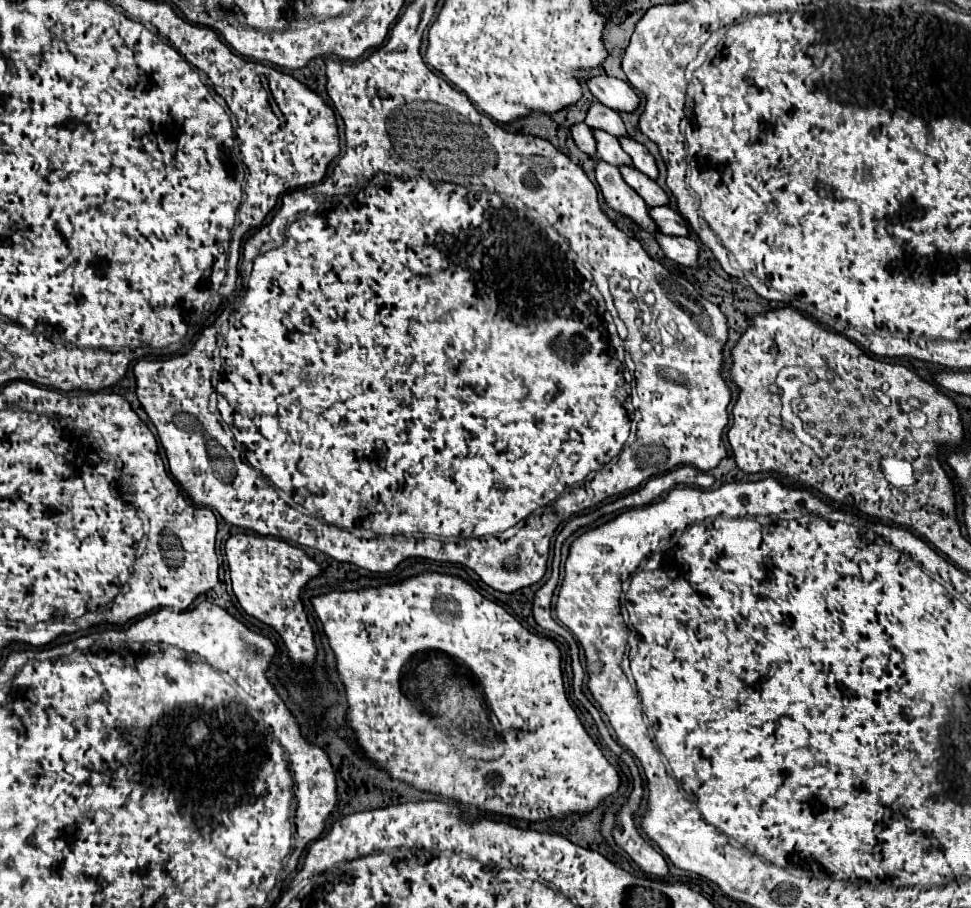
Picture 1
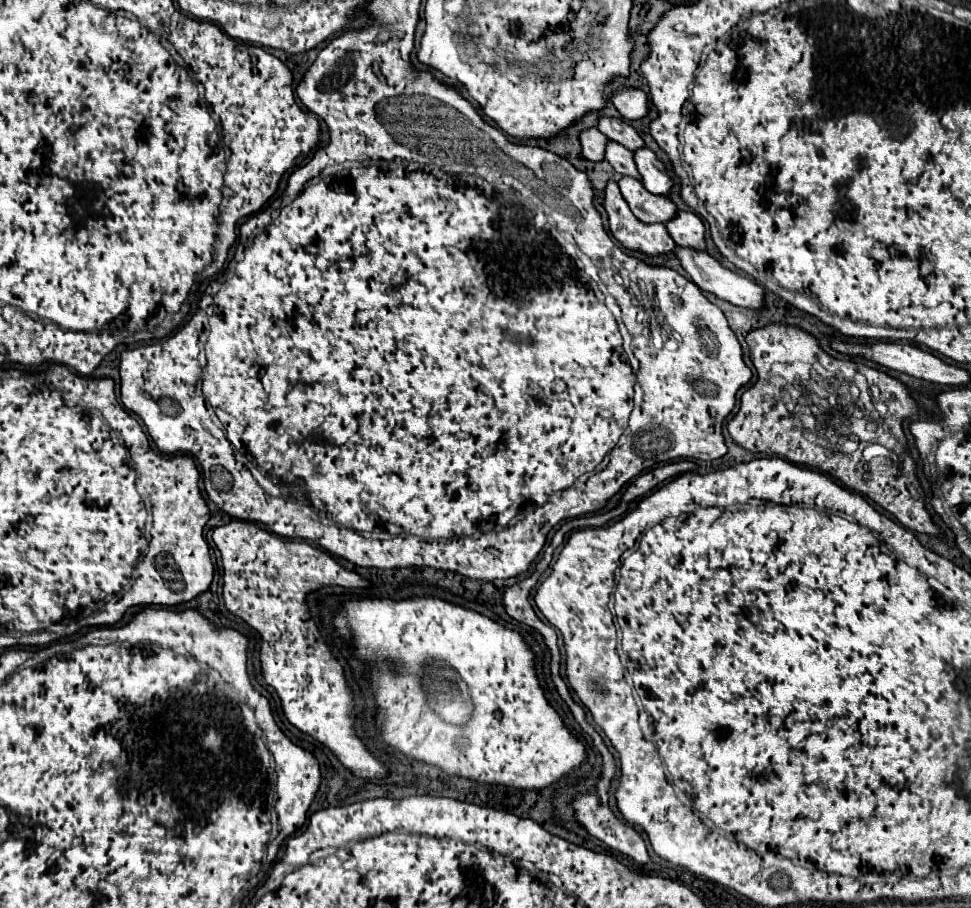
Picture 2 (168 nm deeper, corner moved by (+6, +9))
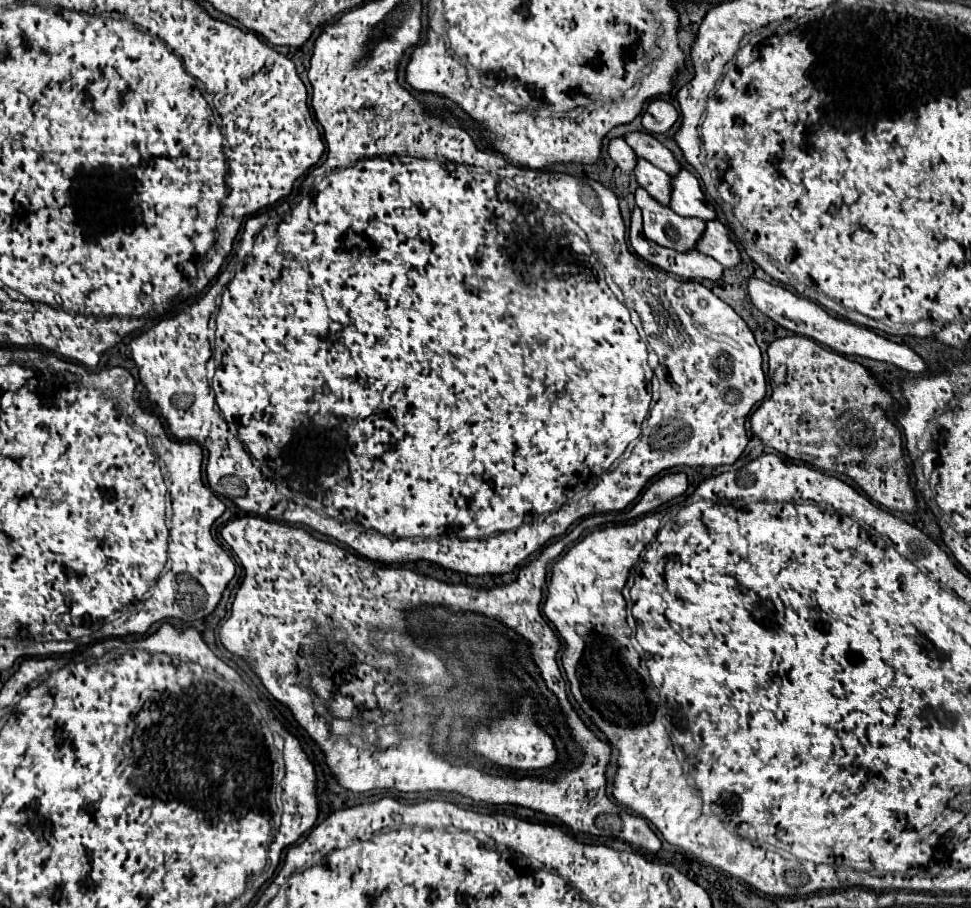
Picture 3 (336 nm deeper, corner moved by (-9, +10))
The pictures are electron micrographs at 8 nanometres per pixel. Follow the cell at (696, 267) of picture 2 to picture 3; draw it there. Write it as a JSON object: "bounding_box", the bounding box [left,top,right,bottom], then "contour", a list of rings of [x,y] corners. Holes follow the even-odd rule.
{"bounding_box":[745,279,927,373],"contour":[[[747,279],[745,285],[747,285],[747,293],[749,293],[751,301],[755,303],[755,307],[759,311],[763,311],[775,323],[779,323],[781,327],[785,327],[785,329],[789,329],[797,335],[811,337],[813,341],[817,341],[821,345],[827,345],[827,347],[831,347],[833,351],[837,351],[841,355],[859,355],[859,357],[867,357],[867,359],[893,363],[893,365],[897,365],[897,367],[901,367],[909,373],[923,373],[927,369],[925,361],[917,353],[913,353],[909,347],[887,341],[887,339],[875,335],[873,331],[869,331],[865,327],[859,327],[859,325],[853,325],[849,321],[831,317],[817,303],[791,293],[789,289],[785,289],[781,285],[771,285],[771,283],[765,283],[765,281],[759,281],[759,279]]]}

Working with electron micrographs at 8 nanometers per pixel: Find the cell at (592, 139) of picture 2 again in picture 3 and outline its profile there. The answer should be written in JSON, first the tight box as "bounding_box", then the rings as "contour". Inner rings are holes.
{"bounding_box":[609,139,637,173],"contour":[[[613,139],[609,143],[609,157],[625,171],[625,173],[631,173],[635,169],[635,163],[637,163],[637,157],[635,153],[631,151],[631,147],[623,141],[623,139]]]}

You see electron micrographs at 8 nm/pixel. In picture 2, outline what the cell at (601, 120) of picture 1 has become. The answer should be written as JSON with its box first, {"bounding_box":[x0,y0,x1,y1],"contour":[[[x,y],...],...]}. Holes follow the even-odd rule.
{"bounding_box":[598,116,644,150],"contour":[[[600,116],[598,118],[598,130],[602,134],[606,134],[610,140],[624,144],[628,150],[638,150],[638,148],[644,146],[644,140],[638,136],[638,132],[630,124],[626,124],[624,120]]]}

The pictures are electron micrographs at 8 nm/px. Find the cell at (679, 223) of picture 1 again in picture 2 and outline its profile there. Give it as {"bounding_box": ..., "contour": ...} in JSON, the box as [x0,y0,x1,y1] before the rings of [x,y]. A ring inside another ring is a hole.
{"bounding_box":[666,212,704,250],"contour":[[[676,212],[672,220],[666,224],[668,234],[678,246],[690,246],[696,250],[704,250],[704,228],[702,220],[694,212]]]}

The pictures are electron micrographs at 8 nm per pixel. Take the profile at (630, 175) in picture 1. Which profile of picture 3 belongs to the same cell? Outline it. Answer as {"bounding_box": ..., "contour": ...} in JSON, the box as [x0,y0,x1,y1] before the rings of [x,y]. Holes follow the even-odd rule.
{"bounding_box":[635,187,705,251],"contour":[[[643,187],[637,189],[635,203],[643,211],[643,231],[647,239],[675,251],[695,249],[695,243],[699,241],[699,235],[703,235],[705,227],[701,219],[675,215],[675,211],[657,203]]]}

